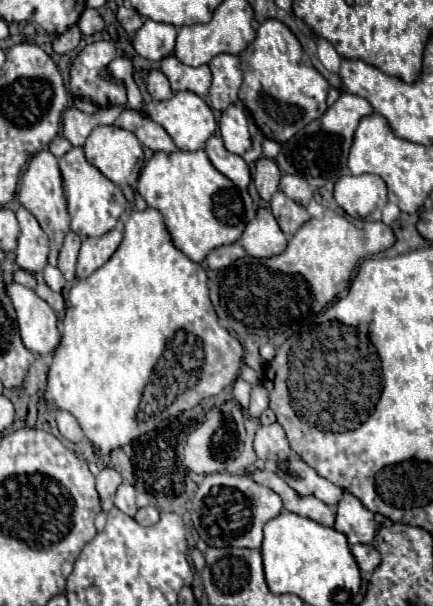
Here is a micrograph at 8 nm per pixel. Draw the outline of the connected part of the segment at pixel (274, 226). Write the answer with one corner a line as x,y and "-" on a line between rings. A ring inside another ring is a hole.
261,207
257,209
255,219
245,227
239,245
251,257
275,257
287,247
287,237
279,229
279,223
273,217
271,209

